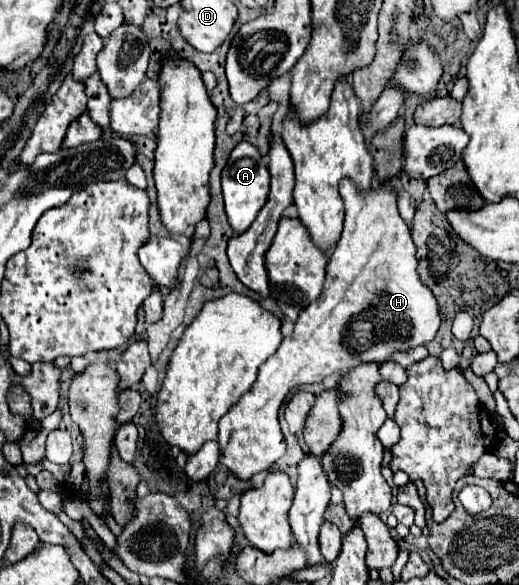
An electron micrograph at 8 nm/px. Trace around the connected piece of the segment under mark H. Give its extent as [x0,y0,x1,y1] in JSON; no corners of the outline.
[218,180,440,480]

